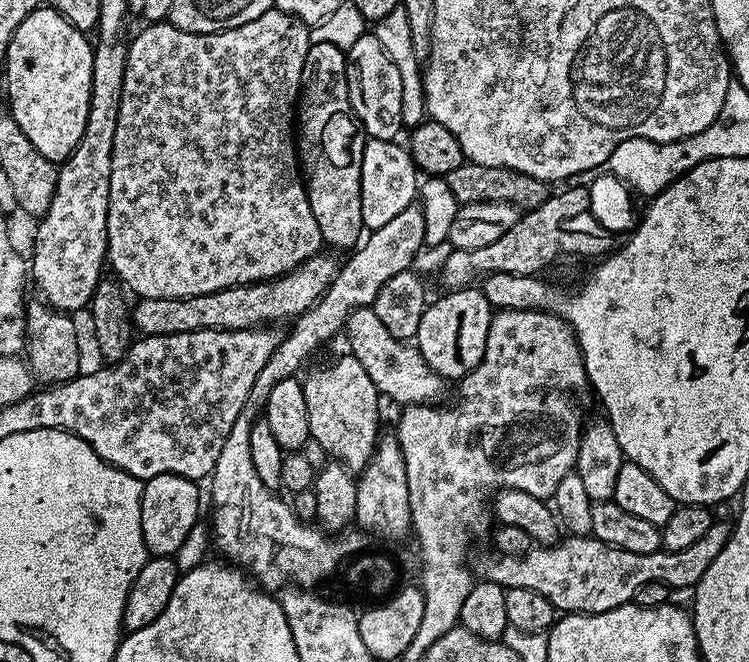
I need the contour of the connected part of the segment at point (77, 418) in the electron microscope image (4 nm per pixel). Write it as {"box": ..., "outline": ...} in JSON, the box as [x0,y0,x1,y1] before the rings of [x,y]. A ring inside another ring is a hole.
{"box":[54,326,286,481],"outline":[[[257,326],[254,328],[239,328],[238,330],[194,330],[193,332],[183,332],[182,334],[170,334],[169,336],[146,336],[137,339],[125,356],[111,366],[101,366],[97,372],[81,374],[75,376],[73,380],[61,385],[54,398],[54,414],[58,427],[64,432],[73,432],[75,436],[80,436],[86,443],[96,451],[107,464],[113,464],[126,474],[130,474],[139,480],[149,480],[158,474],[178,474],[187,480],[203,481],[212,475],[218,456],[225,445],[227,435],[230,434],[234,420],[242,411],[243,403],[246,402],[247,395],[250,394],[254,380],[261,373],[262,368],[270,362],[270,358],[275,348],[286,340],[285,334],[279,332],[276,326]]]}

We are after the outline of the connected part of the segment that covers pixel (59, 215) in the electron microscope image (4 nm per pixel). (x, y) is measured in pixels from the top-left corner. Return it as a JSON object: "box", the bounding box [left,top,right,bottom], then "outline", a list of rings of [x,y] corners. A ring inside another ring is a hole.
{"box":[30,134,114,314],"outline":[[[85,134],[68,159],[59,165],[57,188],[53,201],[44,216],[38,220],[38,234],[30,257],[30,276],[36,279],[45,301],[57,312],[76,314],[79,308],[87,309],[92,303],[92,295],[102,278],[100,272],[106,268],[108,255],[108,195],[110,194],[110,166],[114,138],[110,134],[92,136]]]}

